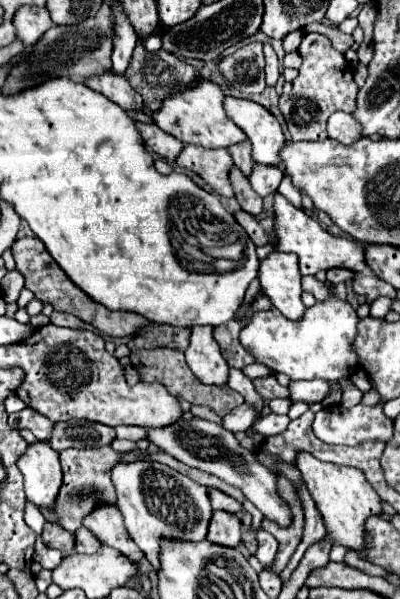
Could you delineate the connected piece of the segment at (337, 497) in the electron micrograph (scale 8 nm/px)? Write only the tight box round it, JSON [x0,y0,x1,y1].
[295,451,379,549]

